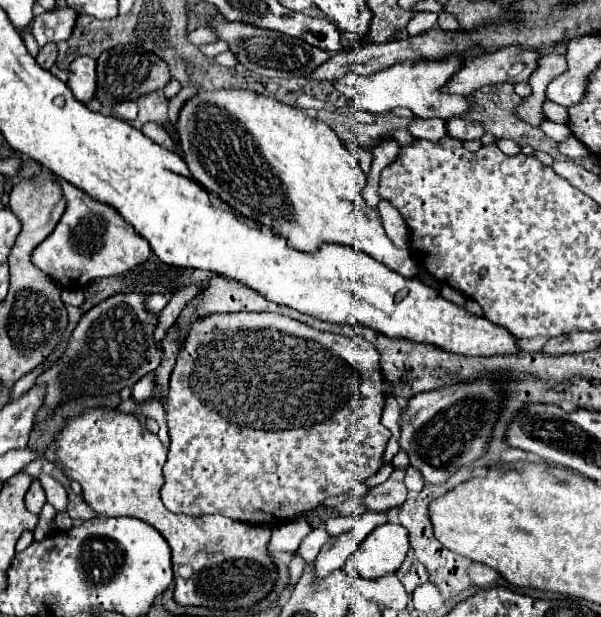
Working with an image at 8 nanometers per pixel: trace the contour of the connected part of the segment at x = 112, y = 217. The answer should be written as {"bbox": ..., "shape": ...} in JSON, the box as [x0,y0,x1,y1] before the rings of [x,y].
{"bbox":[32,182,150,288],"shape":[[[62,182],[62,190],[66,196],[66,212],[52,234],[34,248],[32,262],[36,268],[46,272],[62,288],[84,288],[96,278],[118,276],[148,260],[150,244],[118,214],[118,210],[90,198],[74,184]]]}

